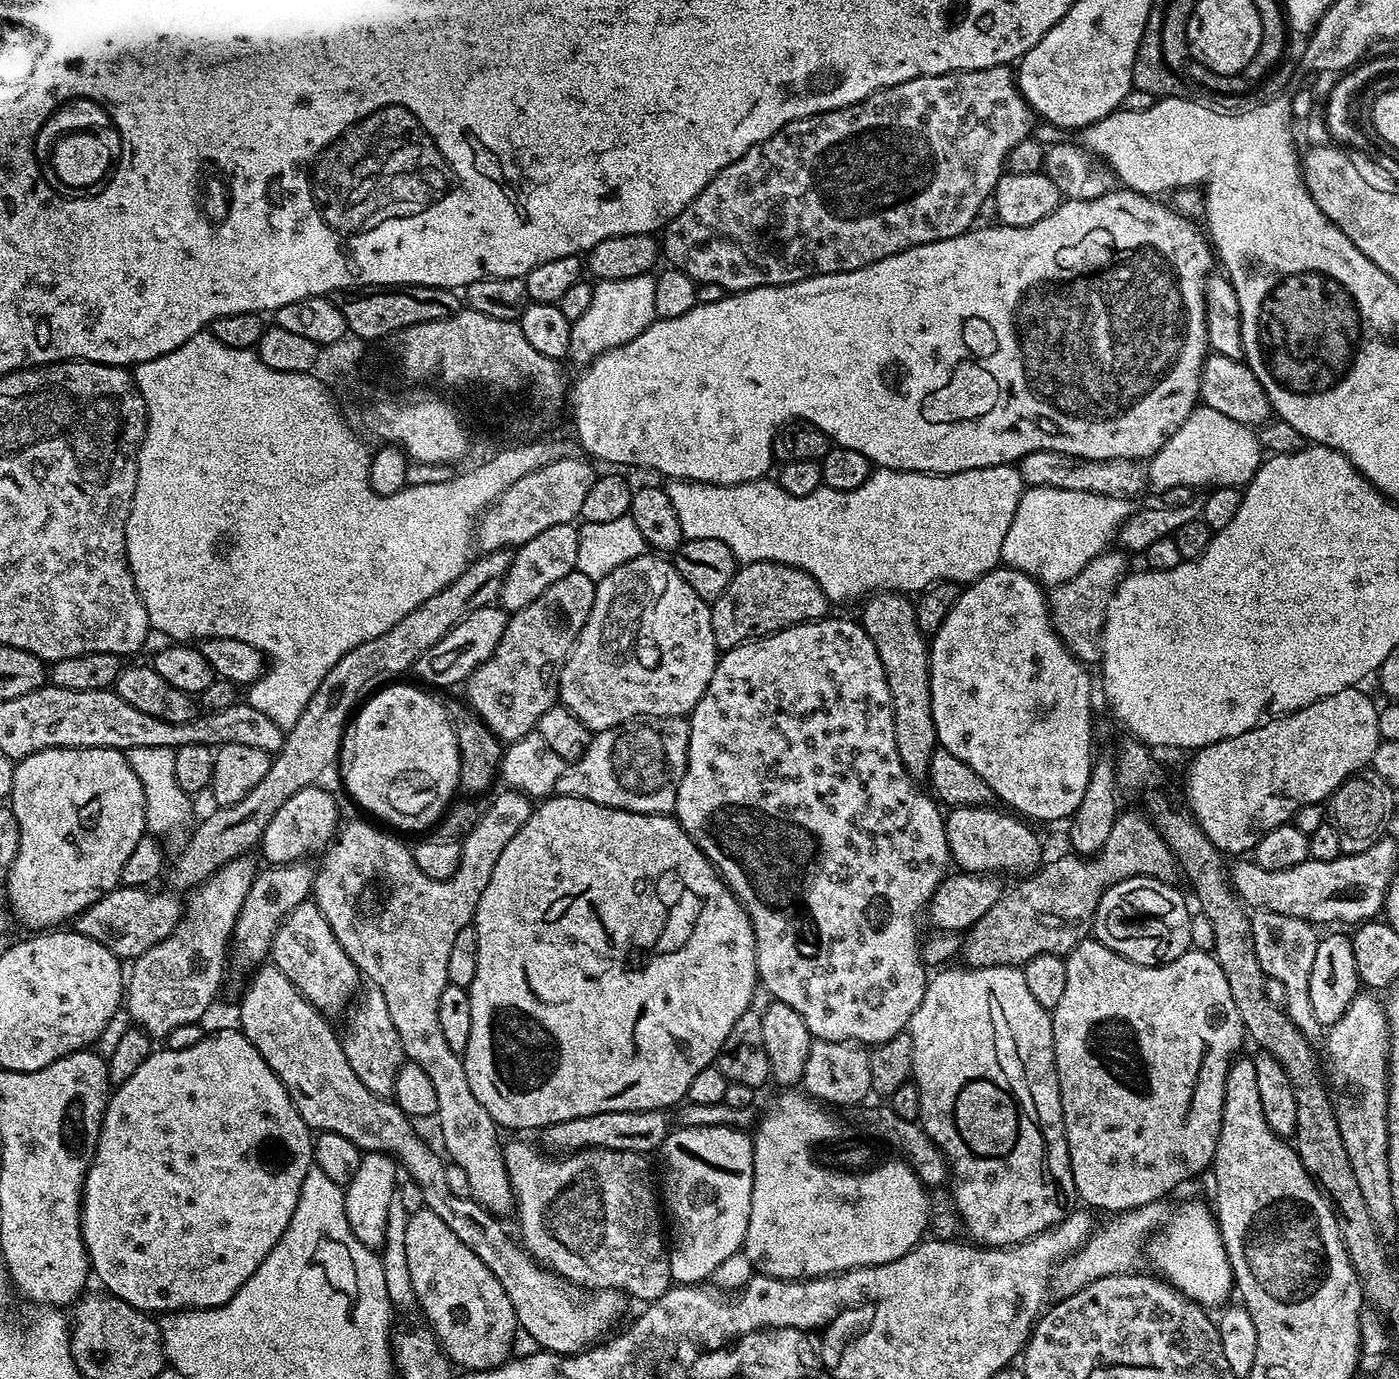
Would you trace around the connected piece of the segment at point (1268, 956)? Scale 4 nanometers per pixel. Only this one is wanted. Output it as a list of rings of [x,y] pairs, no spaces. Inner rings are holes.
[[[1256,910],[1251,917],[1254,954],[1258,954],[1265,977],[1278,978],[1278,982],[1282,982],[1282,990],[1286,990],[1282,1007],[1290,1022],[1306,1037],[1320,1036],[1322,1025],[1314,1018],[1314,1010],[1310,1006],[1310,970],[1314,967],[1314,953],[1318,951],[1320,941],[1317,929],[1302,918],[1277,912]]]

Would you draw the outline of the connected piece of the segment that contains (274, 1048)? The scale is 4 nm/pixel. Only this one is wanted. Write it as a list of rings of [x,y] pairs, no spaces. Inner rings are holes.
[[[265,962],[251,973],[248,985],[244,988],[244,997],[240,1000],[240,1024],[239,1031],[252,1045],[258,1054],[278,1074],[278,1078],[286,1086],[288,1095],[291,1096],[302,1122],[308,1124],[309,1129],[317,1133],[333,1132],[342,1134],[342,1138],[350,1138],[354,1146],[360,1149],[361,1153],[383,1152],[394,1159],[401,1169],[406,1170],[407,1178],[413,1179],[422,1190],[424,1199],[423,1207],[429,1208],[450,1230],[454,1230],[458,1240],[465,1246],[470,1246],[478,1258],[482,1258],[482,1266],[502,1282],[502,1290],[506,1290],[506,1298],[510,1298],[510,1306],[514,1306],[516,1311],[516,1323],[533,1340],[533,1345],[539,1346],[545,1352],[563,1352],[571,1354],[573,1352],[582,1352],[585,1348],[595,1345],[605,1334],[611,1333],[612,1327],[616,1324],[616,1319],[624,1312],[624,1296],[620,1292],[615,1292],[612,1286],[596,1286],[593,1292],[580,1293],[575,1283],[566,1282],[565,1277],[559,1274],[553,1274],[545,1267],[542,1267],[533,1257],[529,1256],[527,1251],[514,1239],[510,1233],[504,1229],[505,1221],[501,1217],[495,1216],[486,1209],[477,1200],[471,1196],[459,1196],[450,1190],[446,1182],[445,1161],[441,1153],[431,1148],[422,1137],[416,1133],[413,1121],[400,1107],[391,1099],[383,1096],[376,1096],[366,1086],[362,1086],[358,1074],[350,1067],[350,1062],[346,1062],[346,1054],[341,1037],[336,1036],[332,1029],[333,1021],[319,1012],[308,1001],[302,993],[278,970],[276,965],[271,962]]]

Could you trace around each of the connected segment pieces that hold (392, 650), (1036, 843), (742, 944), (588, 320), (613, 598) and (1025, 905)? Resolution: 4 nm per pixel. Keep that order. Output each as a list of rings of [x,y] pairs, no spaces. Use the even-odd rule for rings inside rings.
[[[503,548],[479,558],[473,559],[457,580],[438,590],[438,594],[426,598],[422,606],[410,610],[402,622],[390,626],[386,634],[354,646],[354,650],[350,650],[332,667],[330,674],[322,678],[322,686],[314,690],[314,698],[306,702],[302,718],[298,718],[298,722],[287,729],[282,750],[271,757],[266,778],[262,778],[262,782],[258,782],[258,786],[254,786],[254,790],[250,790],[242,802],[234,802],[234,806],[225,808],[213,807],[213,812],[196,829],[191,829],[192,837],[185,844],[180,857],[173,862],[172,869],[171,864],[167,869],[173,889],[192,890],[232,859],[248,856],[259,845],[266,826],[270,826],[270,818],[278,814],[282,802],[286,802],[286,798],[294,798],[298,790],[313,787],[319,781],[316,779],[331,764],[333,767],[337,763],[345,727],[357,705],[367,700],[373,692],[403,677],[400,675],[407,668],[409,671],[416,660],[422,658],[430,646],[434,646],[434,642],[454,630],[462,618],[474,614],[474,610],[493,607],[499,601],[502,582],[512,565],[513,553]]]
[[[962,806],[945,815],[944,829],[951,863],[961,872],[1028,874],[1041,863],[1040,840],[1029,823],[1019,815],[996,806]]]
[[[577,796],[547,797],[543,802],[537,803],[532,809],[532,817],[522,825],[518,834],[510,838],[506,850],[498,857],[498,863],[494,865],[494,874],[490,874],[490,882],[486,882],[486,890],[482,890],[482,898],[476,907],[474,927],[478,934],[478,974],[474,974],[474,982],[468,987],[470,998],[470,1042],[462,1053],[464,1069],[466,1070],[466,1082],[470,1082],[470,1090],[474,1090],[474,1098],[486,1106],[486,1114],[501,1129],[504,1128],[537,1128],[543,1130],[558,1122],[570,1122],[574,1118],[582,1118],[590,1114],[602,1114],[606,1110],[661,1110],[671,1109],[679,1105],[685,1099],[690,1090],[690,1082],[694,1082],[694,1074],[698,1070],[709,1067],[715,1061],[718,1050],[722,1050],[722,1042],[726,1042],[734,1022],[742,1018],[751,1006],[750,998],[754,986],[758,981],[756,975],[756,939],[750,918],[744,907],[740,905],[740,899],[720,879],[716,867],[698,850],[696,843],[686,834],[686,830],[668,814],[649,814],[647,812],[627,812],[621,808],[602,806],[598,802],[590,802],[586,798]]]
[[[652,274],[638,278],[599,281],[594,287],[594,299],[586,314],[572,321],[567,359],[580,364],[579,366],[587,366],[604,352],[638,338],[638,334],[642,334],[642,330],[649,328],[652,321],[657,319],[654,310],[655,285],[656,276]]]
[[[643,554],[622,563],[597,583],[594,606],[586,618],[586,626],[582,626],[572,653],[560,672],[558,700],[592,734],[637,718],[687,717],[702,694],[706,694],[717,659],[709,601],[698,598],[698,594],[686,586],[686,578],[676,572],[671,559]]]
[[[1137,810],[1137,812],[1124,812],[1121,811],[1117,815],[1114,822],[1114,830],[1110,830],[1110,838],[1106,838],[1106,842],[1097,851],[1095,856],[1077,856],[1075,854],[1067,854],[1068,856],[1060,856],[1057,860],[1052,860],[1041,863],[1039,867],[1035,869],[1031,874],[1025,875],[1012,889],[1001,891],[998,902],[994,902],[994,906],[990,906],[990,910],[986,910],[986,914],[982,914],[982,918],[978,918],[978,922],[974,922],[974,926],[969,928],[967,932],[962,936],[962,959],[963,963],[969,968],[985,968],[986,966],[1010,966],[1015,968],[1017,966],[1023,966],[1026,962],[1030,962],[1030,958],[1034,958],[1038,954],[1054,954],[1055,956],[1067,957],[1069,952],[1078,947],[1084,940],[1089,939],[1090,933],[1093,931],[1092,917],[1096,914],[1096,907],[1098,902],[1102,898],[1102,894],[1112,884],[1122,882],[1126,878],[1134,878],[1135,876],[1153,876],[1155,880],[1162,880],[1165,882],[1175,881],[1178,865],[1176,862],[1176,856],[1170,850],[1170,846],[1166,846],[1166,842],[1158,834],[1158,830],[1152,824],[1151,819],[1143,811]]]

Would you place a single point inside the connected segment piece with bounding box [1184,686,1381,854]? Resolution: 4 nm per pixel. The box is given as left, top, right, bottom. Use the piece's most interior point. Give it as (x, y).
(1240, 788)

